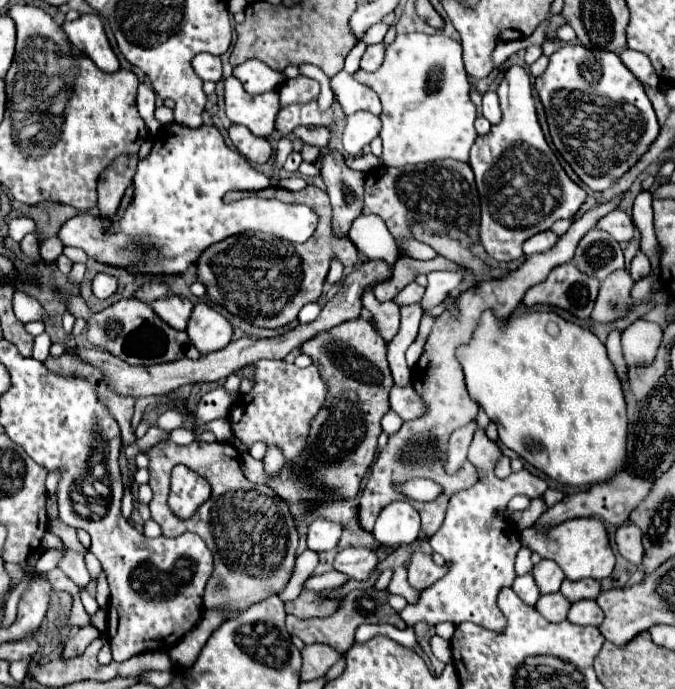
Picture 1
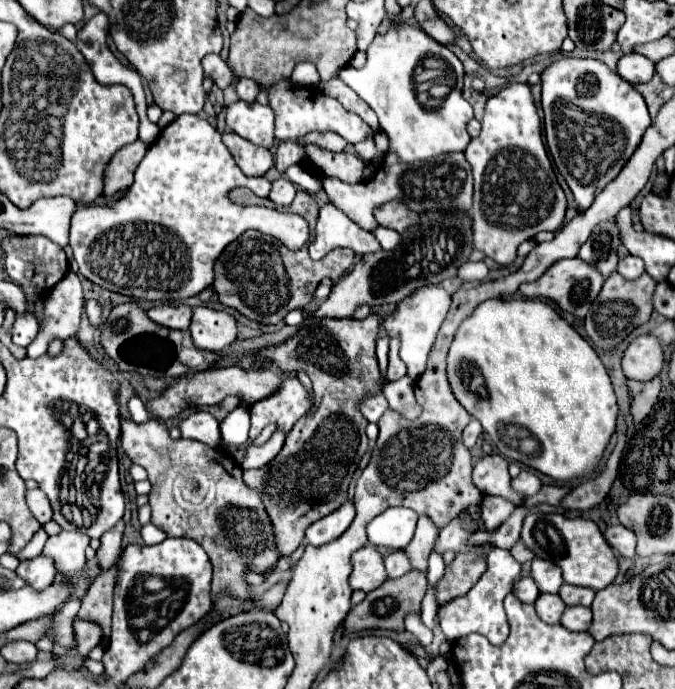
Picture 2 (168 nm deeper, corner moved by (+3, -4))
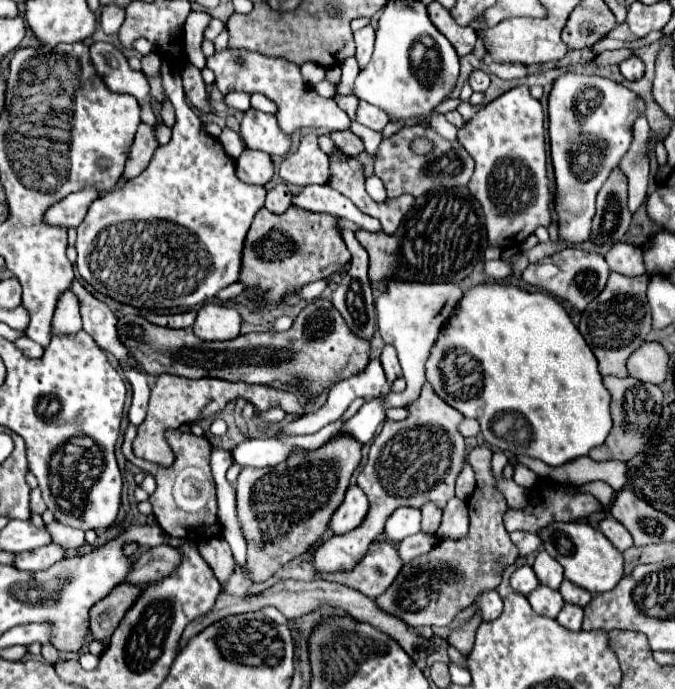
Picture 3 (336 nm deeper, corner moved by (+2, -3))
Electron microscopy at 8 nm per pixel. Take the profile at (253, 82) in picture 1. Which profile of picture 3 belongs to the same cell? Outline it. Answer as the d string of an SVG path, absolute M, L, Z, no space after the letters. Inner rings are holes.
M229 92L229 94L225 94L223 102L235 110L241 110L241 112L247 112L251 108L249 94L245 94L245 92Z

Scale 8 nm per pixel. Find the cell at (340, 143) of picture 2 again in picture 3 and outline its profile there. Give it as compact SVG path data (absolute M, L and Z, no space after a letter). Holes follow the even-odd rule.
M347 130L347 132L333 132L329 136L335 142L335 146L343 154L347 154L347 156L359 156L365 150L363 148L363 140L359 136L355 136L351 130Z

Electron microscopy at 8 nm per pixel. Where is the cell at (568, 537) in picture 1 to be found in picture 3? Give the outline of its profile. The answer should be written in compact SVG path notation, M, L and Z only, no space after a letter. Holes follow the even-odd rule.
M553 522L541 534L545 550L563 566L565 578L589 590L591 594L607 592L623 578L623 556L615 546L593 526L581 522Z

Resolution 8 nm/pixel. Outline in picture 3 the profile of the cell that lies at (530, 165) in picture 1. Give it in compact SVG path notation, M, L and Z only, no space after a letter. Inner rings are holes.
M517 86L487 106L479 108L479 112L467 120L459 128L459 142L475 160L475 172L469 180L469 192L481 202L485 212L485 228L491 244L505 248L509 244L521 244L537 226L551 224L551 194L547 186L547 170L545 170L545 128L543 128L543 108L539 100L529 94L527 86Z

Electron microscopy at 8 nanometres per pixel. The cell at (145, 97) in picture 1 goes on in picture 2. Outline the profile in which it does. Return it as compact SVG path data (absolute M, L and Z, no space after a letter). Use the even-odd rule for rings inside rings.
M98 13L98 15L94 15L90 21L86 21L86 25L78 31L78 39L76 39L76 47L82 51L82 55L84 55L84 59L88 61L88 65L90 65L90 69L92 69L92 73L94 73L94 77L102 83L102 85L114 85L114 83L122 83L122 85L126 85L132 93L134 93L134 103L136 103L136 111L138 111L138 115L140 115L140 141L144 141L146 145L150 145L156 137L158 137L158 133L160 133L160 129L158 129L158 125L154 125L154 123L150 123L148 121L148 117L146 117L146 109L148 109L148 103L146 103L146 97L144 97L144 87L142 87L142 79L140 79L140 75L134 71L133 68L122 65L116 57L114 57L114 53L108 49L108 45L106 45L106 33L108 33L108 17L104 15L104 13Z

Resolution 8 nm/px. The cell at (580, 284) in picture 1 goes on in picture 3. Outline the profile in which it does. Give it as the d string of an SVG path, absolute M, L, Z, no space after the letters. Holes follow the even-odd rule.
M563 248L561 252L543 258L545 262L535 262L529 264L527 270L523 272L523 280L531 286L539 286L541 290L563 298L567 302L571 302L575 308L585 310L587 304L599 296L599 292L605 288L607 276L609 276L609 266L605 262L605 258L597 252L589 252L585 248Z

